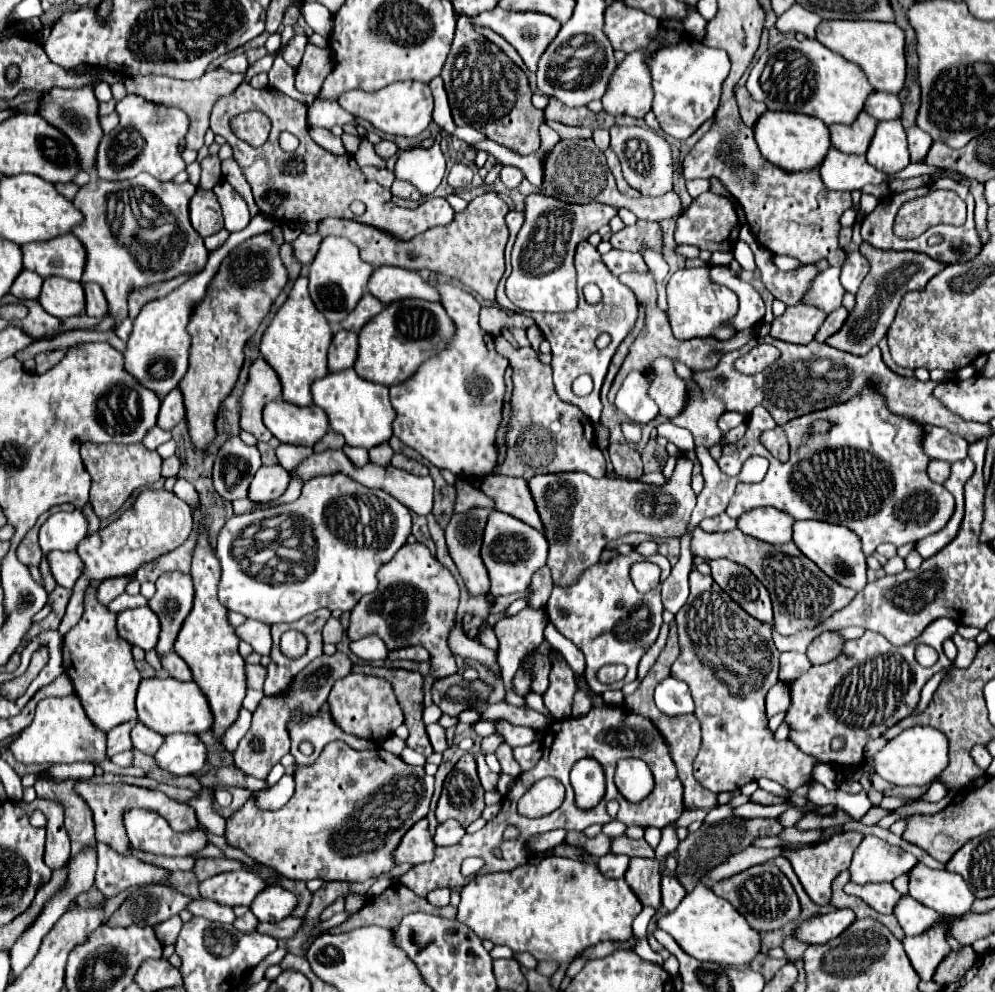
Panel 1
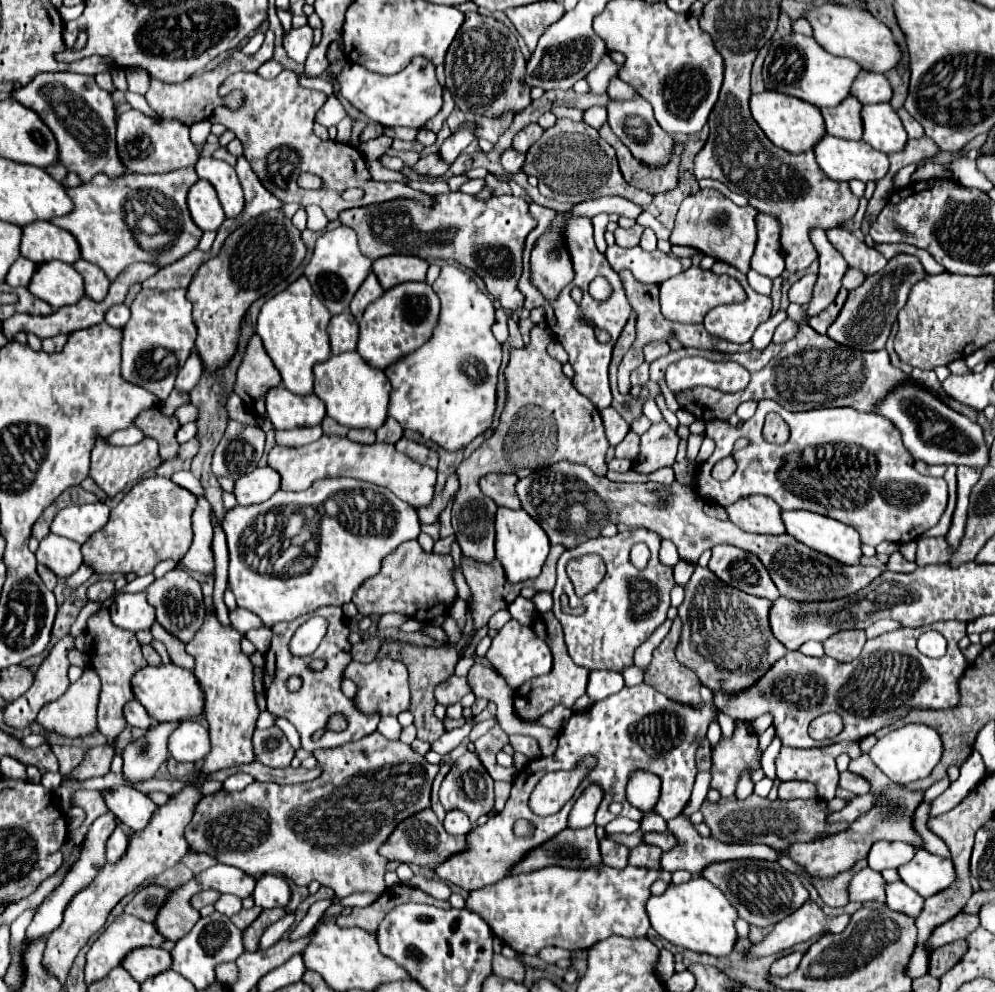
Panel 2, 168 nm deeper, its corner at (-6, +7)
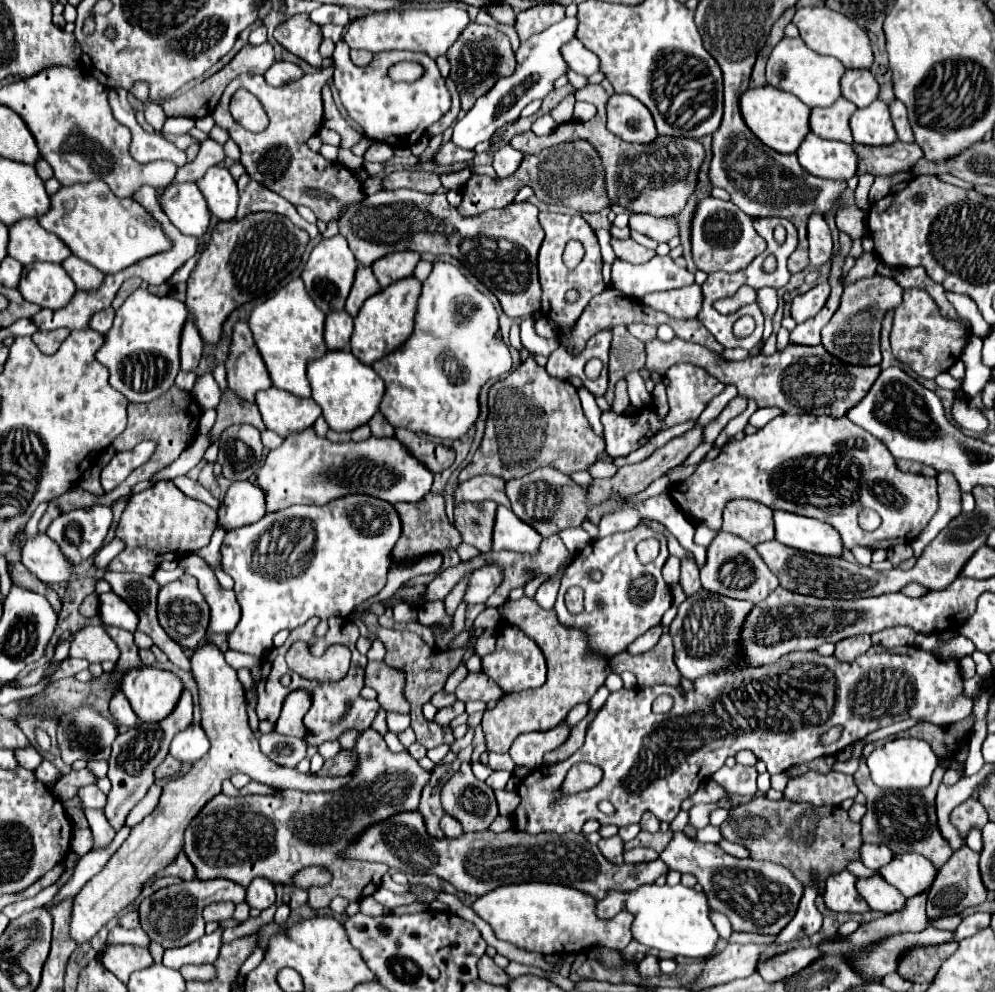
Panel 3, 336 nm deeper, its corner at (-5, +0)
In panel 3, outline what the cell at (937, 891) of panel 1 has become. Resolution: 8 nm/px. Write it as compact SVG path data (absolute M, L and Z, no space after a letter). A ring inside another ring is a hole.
M895 854L895 858L883 866L881 876L893 884L907 898L923 894L937 878L937 868L921 854Z

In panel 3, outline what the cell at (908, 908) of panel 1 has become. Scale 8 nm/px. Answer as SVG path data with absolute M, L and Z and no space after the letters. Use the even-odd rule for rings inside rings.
M881 876L859 878L857 890L867 900L871 910L879 910L883 914L897 912L907 902L907 898L901 896L901 892L895 886L889 886L889 882L885 882Z

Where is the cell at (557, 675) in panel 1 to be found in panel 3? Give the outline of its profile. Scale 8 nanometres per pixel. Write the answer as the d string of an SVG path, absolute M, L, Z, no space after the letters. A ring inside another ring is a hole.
M521 598L519 602L513 600L505 602L503 608L499 608L499 612L505 622L515 624L525 632L525 636L535 640L547 660L547 682L543 686L505 694L495 704L495 708L485 710L483 714L481 726L485 732L487 748L491 752L503 754L511 748L513 740L519 734L535 732L535 730L551 730L557 724L561 724L561 720L567 716L567 712L573 706L589 702L591 696L603 686L611 668L607 660L585 654L587 650L585 636L579 630L567 630L565 626L561 626L561 622L555 616L555 610L543 610L537 606L535 600Z

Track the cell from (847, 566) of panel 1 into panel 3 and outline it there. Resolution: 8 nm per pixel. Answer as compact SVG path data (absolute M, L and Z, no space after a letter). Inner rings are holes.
M781 510L773 512L773 518L775 518L775 540L783 542L785 546L821 556L843 554L841 536L827 522Z

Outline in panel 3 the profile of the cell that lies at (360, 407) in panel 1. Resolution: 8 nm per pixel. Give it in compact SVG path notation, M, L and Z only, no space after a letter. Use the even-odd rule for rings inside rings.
M333 350L323 358L313 360L307 366L307 378L313 388L313 400L321 406L323 418L327 420L331 430L351 432L367 424L379 412L385 384L371 366L359 362L349 350Z

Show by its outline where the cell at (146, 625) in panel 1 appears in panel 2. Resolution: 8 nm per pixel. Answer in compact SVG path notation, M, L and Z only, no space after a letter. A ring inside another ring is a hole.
M116 593L110 605L110 615L116 627L134 633L150 629L150 623L156 619L154 607L146 601L144 593Z

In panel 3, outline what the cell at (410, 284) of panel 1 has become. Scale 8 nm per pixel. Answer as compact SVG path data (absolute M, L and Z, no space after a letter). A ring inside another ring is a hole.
M393 252L381 260L377 260L371 268L375 278L379 280L379 284L383 288L387 288L389 284L409 278L413 276L415 266L419 264L421 254L419 252Z

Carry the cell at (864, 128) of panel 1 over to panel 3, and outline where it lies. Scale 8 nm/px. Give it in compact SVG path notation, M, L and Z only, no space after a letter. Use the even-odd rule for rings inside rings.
M839 98L829 108L813 108L811 110L811 130L819 138L825 140L839 140L845 144L853 144L853 134L849 126L849 118L857 106L845 98Z

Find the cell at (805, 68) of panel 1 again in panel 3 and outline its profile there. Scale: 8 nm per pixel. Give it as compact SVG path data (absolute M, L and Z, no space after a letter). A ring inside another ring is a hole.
M783 38L771 52L767 60L767 84L797 96L809 108L815 106L831 106L837 98L841 98L841 76L845 74L845 66L837 62L837 58L821 56L805 46L801 38Z

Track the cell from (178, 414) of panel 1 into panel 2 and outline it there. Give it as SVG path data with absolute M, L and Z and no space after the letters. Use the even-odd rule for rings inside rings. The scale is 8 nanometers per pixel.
M194 349L194 351L190 353L188 361L184 363L184 367L180 369L178 377L176 377L176 389L180 389L180 391L192 391L194 383L198 383L200 375L202 375L202 369L204 369L202 359L200 359L198 351Z

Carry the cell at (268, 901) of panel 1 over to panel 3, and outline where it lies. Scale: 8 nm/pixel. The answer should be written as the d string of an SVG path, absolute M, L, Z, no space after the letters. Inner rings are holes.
M255 878L247 888L247 904L265 910L275 904L275 886L267 878Z

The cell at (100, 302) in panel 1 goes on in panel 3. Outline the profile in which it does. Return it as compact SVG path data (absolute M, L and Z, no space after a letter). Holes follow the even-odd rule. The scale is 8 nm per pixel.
M69 256L61 266L71 276L77 290L83 290L83 292L97 290L105 278L99 270L95 270L93 266L89 266L87 262L83 262L81 258L75 258L75 256Z

